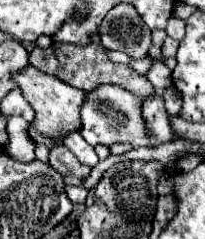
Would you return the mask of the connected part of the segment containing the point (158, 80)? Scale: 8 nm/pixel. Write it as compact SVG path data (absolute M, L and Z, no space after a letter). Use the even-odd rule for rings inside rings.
M152 59L152 65L146 73L146 78L156 90L165 90L173 85L172 71L160 61L160 59Z

